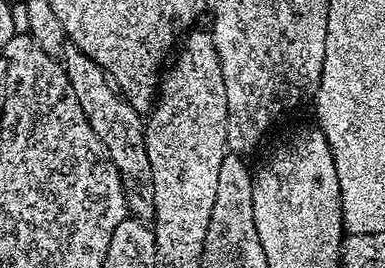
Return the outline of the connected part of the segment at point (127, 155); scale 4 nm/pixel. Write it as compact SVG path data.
M65 46L62 62L70 89L74 89L74 97L78 97L78 105L82 105L86 121L90 121L90 129L94 129L94 137L102 141L110 161L114 161L114 169L118 169L129 216L145 221L154 220L154 177L150 174L150 157L146 157L145 120L141 112L124 100L108 78L108 72L102 70L89 55L82 53L82 49Z

